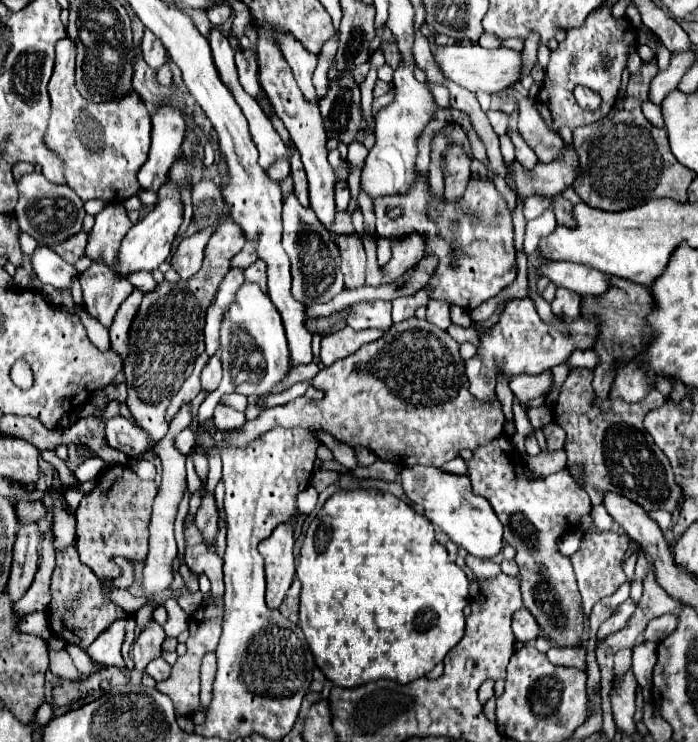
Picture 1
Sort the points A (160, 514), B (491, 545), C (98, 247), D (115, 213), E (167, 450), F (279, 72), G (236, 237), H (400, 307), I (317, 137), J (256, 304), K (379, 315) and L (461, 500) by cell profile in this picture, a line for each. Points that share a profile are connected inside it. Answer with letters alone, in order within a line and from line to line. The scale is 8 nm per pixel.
A E
B L
C D
F I
G
H
J
K

